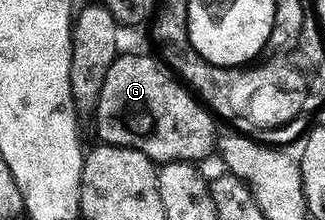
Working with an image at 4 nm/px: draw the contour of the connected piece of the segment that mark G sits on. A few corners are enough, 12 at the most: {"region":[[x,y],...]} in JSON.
{"region":[[120,52],[98,140],[203,163],[216,118],[158,56]]}

